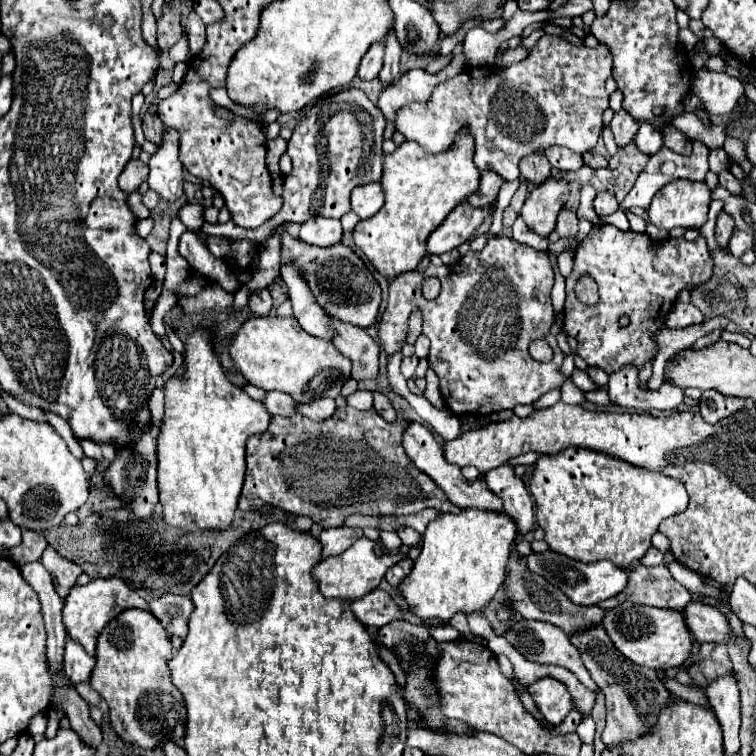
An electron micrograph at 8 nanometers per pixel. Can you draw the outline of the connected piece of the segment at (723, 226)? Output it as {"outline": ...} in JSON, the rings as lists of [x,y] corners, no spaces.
{"outline":[[[720,212],[718,214],[718,220],[716,220],[716,242],[722,250],[728,248],[728,240],[734,232],[734,218],[726,212]]]}

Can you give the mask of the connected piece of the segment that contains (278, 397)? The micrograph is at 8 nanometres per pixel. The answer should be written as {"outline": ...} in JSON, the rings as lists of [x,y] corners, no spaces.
{"outline":[[[266,392],[262,398],[264,408],[270,414],[278,414],[278,416],[294,416],[294,406],[298,402],[294,402],[290,396],[286,396],[284,392]]]}

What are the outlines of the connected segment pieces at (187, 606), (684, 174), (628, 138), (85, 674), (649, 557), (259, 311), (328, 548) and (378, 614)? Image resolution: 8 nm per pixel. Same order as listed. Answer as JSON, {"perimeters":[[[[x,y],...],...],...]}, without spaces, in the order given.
{"perimeters":[[[[164,594],[150,602],[150,612],[158,618],[170,636],[184,638],[188,632],[188,618],[194,612],[194,604],[188,596]]],[[[694,142],[692,156],[688,156],[688,158],[682,158],[682,156],[676,154],[676,152],[658,152],[658,154],[654,154],[654,156],[648,160],[646,168],[640,172],[640,176],[638,176],[634,188],[630,190],[630,194],[624,198],[624,202],[619,204],[618,210],[614,212],[614,214],[610,214],[610,216],[600,218],[600,224],[613,224],[620,230],[629,230],[630,224],[625,213],[626,208],[632,208],[632,206],[648,208],[648,206],[650,206],[650,200],[654,198],[654,194],[656,194],[662,186],[666,186],[666,184],[670,184],[670,182],[674,182],[674,180],[686,178],[686,180],[692,180],[692,182],[702,182],[704,176],[706,176],[706,172],[708,172],[708,158],[706,158],[706,156],[708,156],[708,148],[706,148],[702,142]]],[[[616,112],[614,114],[614,118],[612,118],[612,122],[610,122],[610,130],[612,130],[612,134],[614,134],[614,140],[616,140],[616,144],[618,144],[618,148],[622,148],[622,146],[626,146],[628,142],[632,142],[632,138],[634,138],[634,134],[638,132],[638,122],[628,114],[628,112]]],[[[72,640],[66,642],[66,652],[64,652],[64,676],[72,686],[78,686],[90,678],[90,672],[94,668],[96,660],[94,656],[88,656],[80,644],[74,644]]],[[[652,546],[652,548],[646,552],[646,556],[640,558],[640,564],[644,564],[644,566],[658,566],[658,564],[662,564],[662,552]]],[[[262,290],[250,298],[250,310],[254,316],[268,316],[272,308],[274,304],[272,304],[272,296],[268,290]]],[[[324,528],[318,536],[318,542],[322,544],[322,558],[328,558],[330,554],[340,554],[346,548],[350,548],[356,542],[356,530],[354,528]]],[[[372,590],[366,596],[354,600],[352,602],[352,612],[366,628],[370,628],[370,626],[382,628],[384,624],[388,624],[388,622],[392,622],[396,618],[416,620],[408,612],[400,610],[400,606],[384,590]]]]}

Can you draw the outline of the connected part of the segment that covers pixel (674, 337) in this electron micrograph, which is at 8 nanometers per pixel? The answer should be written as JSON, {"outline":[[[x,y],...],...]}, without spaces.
{"outline":[[[710,318],[702,324],[690,326],[690,328],[680,328],[680,330],[672,330],[672,328],[660,328],[652,340],[658,346],[658,354],[654,358],[654,374],[650,376],[647,382],[647,388],[650,390],[658,390],[664,380],[664,366],[668,362],[668,358],[672,358],[676,352],[680,352],[682,348],[690,348],[698,338],[702,338],[706,332],[714,330],[714,328],[726,328],[728,322],[726,318]]]}

